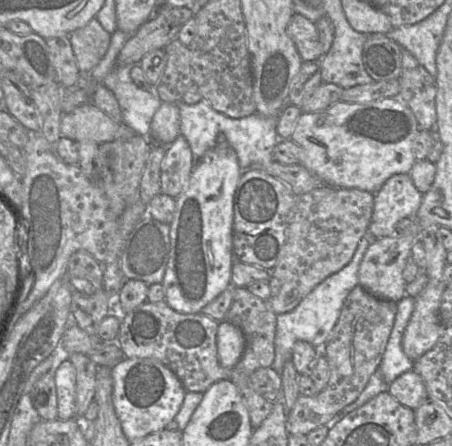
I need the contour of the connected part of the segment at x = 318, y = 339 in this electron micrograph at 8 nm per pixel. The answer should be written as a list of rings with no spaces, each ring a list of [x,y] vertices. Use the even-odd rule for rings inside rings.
[[[368,231],[360,240],[353,258],[346,266],[319,283],[295,309],[277,315],[277,327],[274,339],[275,358],[271,367],[279,375],[281,375],[285,363],[288,360],[292,360],[293,346],[296,341],[310,343],[317,351],[318,357],[321,354],[325,355],[326,342],[340,317],[344,301],[353,288],[359,284],[359,266],[372,241],[371,234]]]

